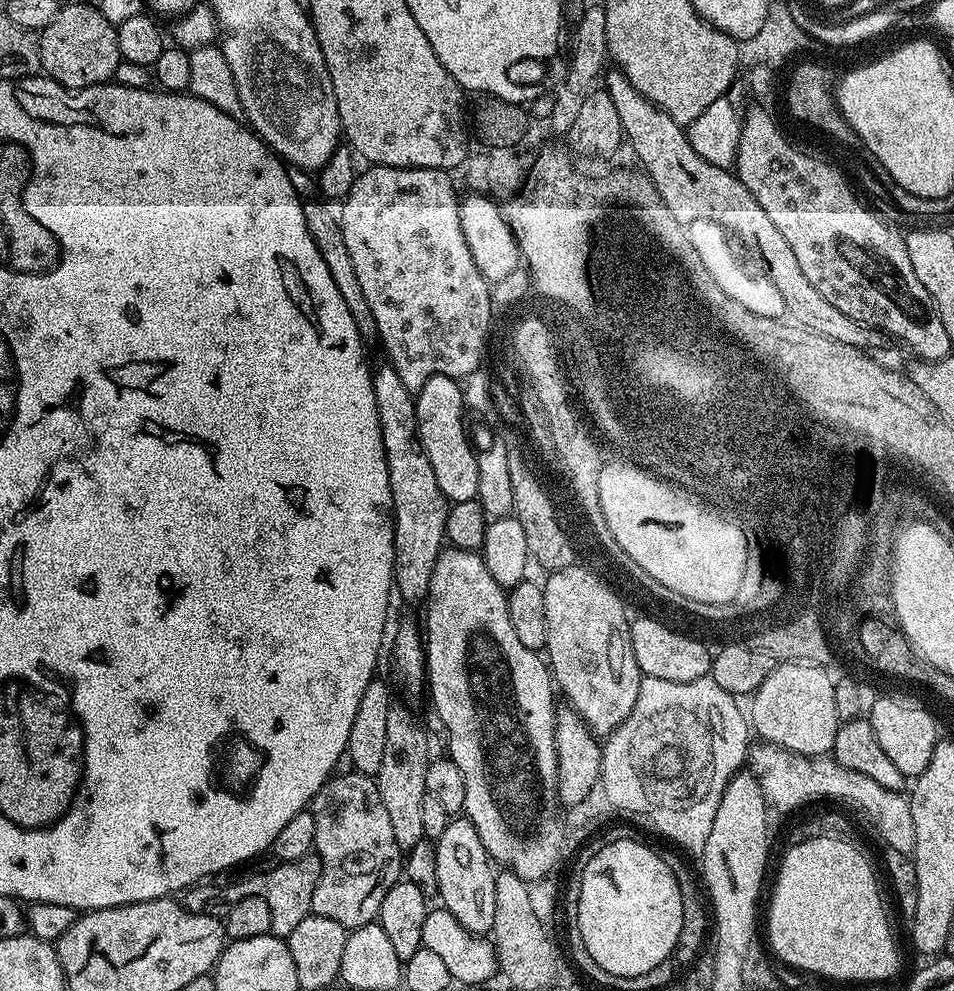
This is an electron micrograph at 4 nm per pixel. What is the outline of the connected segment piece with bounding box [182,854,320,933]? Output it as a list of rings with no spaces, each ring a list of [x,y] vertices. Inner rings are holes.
[[[309,854],[297,860],[285,860],[275,865],[269,872],[260,872],[241,884],[228,884],[225,888],[215,888],[212,882],[201,882],[185,891],[182,903],[189,912],[207,912],[220,914],[225,911],[227,905],[238,902],[238,898],[257,896],[266,898],[266,902],[275,906],[284,915],[285,933],[292,932],[302,918],[312,915],[312,903],[314,902],[314,886],[318,886],[320,877],[320,857]]]

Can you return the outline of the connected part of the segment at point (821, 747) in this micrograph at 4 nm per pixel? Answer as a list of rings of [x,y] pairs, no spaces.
[[[784,662],[774,669],[771,674],[766,678],[766,682],[762,682],[762,686],[751,697],[750,703],[752,703],[752,716],[750,712],[750,724],[756,732],[761,741],[777,744],[780,748],[785,748],[787,752],[796,752],[800,756],[827,756],[832,751],[834,746],[834,738],[836,737],[836,729],[838,727],[838,717],[836,715],[835,708],[835,686],[833,677],[828,677],[823,667],[817,666],[812,662]]]

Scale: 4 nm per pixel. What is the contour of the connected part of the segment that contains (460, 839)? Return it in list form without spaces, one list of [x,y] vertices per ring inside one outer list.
[[[467,818],[449,819],[446,830],[434,842],[436,850],[436,896],[439,903],[458,918],[467,932],[491,933],[494,926],[494,886],[496,872],[488,851],[482,846],[482,838]]]

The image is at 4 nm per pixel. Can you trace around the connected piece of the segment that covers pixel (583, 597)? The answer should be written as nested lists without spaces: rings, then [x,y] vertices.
[[[577,566],[571,568],[560,568],[557,572],[548,572],[546,578],[548,581],[543,581],[542,587],[544,597],[546,598],[546,663],[550,669],[550,675],[554,681],[555,687],[564,691],[564,696],[569,700],[571,710],[584,720],[584,724],[588,727],[596,738],[607,738],[610,733],[628,717],[630,710],[634,706],[634,698],[638,696],[638,686],[642,679],[642,673],[638,662],[634,658],[634,650],[632,649],[632,639],[630,638],[630,616],[624,613],[624,604],[616,597],[616,592],[612,588],[607,588],[603,584],[605,581],[593,569],[587,566]]]

